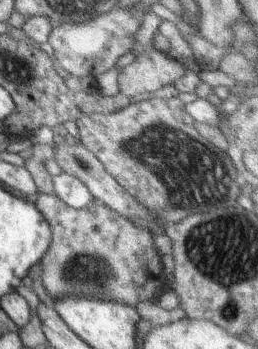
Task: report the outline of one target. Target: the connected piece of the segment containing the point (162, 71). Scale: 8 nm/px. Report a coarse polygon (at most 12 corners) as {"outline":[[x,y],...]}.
{"outline":[[152,49],[118,75],[127,98],[175,84],[184,67]]}

